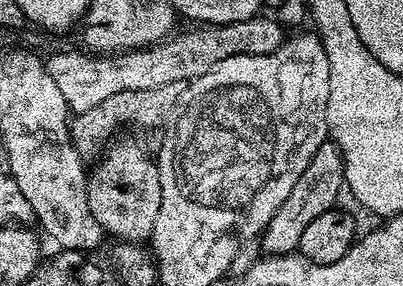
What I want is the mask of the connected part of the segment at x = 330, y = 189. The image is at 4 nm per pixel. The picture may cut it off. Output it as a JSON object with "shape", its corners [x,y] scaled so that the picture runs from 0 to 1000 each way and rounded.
{"shape":[[[801,497],[777,542],[767,584],[747,598],[747,626],[737,626],[727,668],[717,668],[717,696],[707,696],[707,710],[687,724],[677,766],[667,766],[667,780],[655,794],[648,818],[650,881],[677,892],[734,881],[747,850],[747,808],[757,808],[757,794],[767,794],[767,780],[777,780],[787,752],[834,727],[839,703],[831,699],[839,696],[841,671],[854,671],[854,661],[851,552],[841,521],[829,497]]]}

